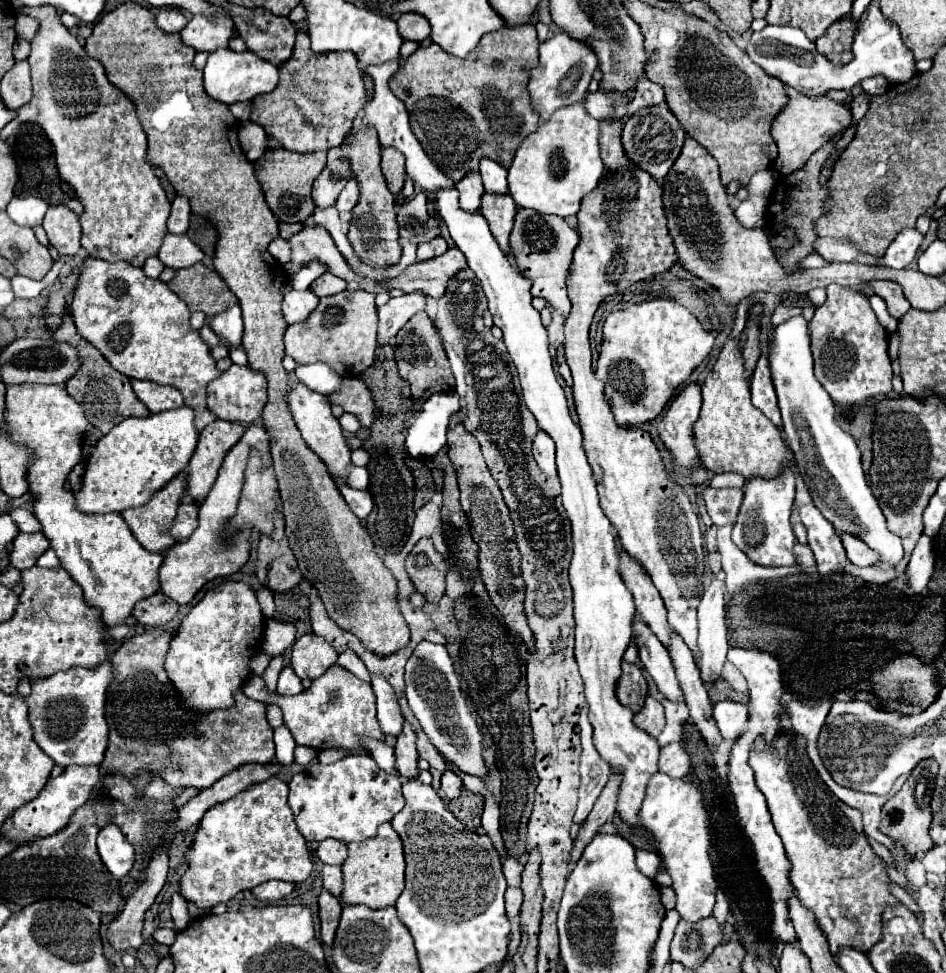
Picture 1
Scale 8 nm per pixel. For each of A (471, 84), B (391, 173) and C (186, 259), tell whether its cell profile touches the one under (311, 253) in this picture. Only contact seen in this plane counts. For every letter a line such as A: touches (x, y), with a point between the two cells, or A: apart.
A: apart
B: apart
C: apart

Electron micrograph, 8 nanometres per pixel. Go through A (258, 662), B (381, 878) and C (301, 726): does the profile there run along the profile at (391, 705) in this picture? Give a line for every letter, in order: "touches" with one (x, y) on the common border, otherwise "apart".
A: apart
B: apart
C: touches (376, 714)

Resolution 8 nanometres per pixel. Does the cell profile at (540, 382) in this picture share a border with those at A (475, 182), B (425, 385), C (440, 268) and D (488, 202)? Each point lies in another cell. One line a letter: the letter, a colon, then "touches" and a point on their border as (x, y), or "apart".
A: touches (460, 206)
B: apart
C: touches (462, 255)
D: touches (493, 235)

